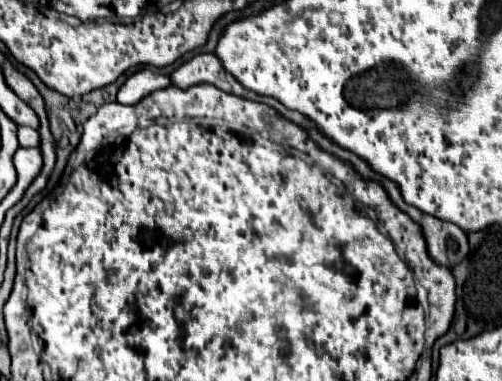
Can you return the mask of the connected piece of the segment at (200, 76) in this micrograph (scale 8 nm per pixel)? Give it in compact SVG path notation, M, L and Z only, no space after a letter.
M196 54L188 62L184 62L178 70L174 70L174 74L172 74L172 84L176 84L178 88L188 88L198 82L208 82L224 92L230 92L230 94L236 94L242 98L250 98L256 102L264 102L264 104L276 108L282 116L286 116L288 120L296 122L302 128L316 126L312 120L306 120L306 116L302 116L300 112L290 112L290 108L282 108L282 104L278 104L278 100L270 100L270 96L258 96L256 92L242 88L242 84L238 84L238 80L234 80L234 76L230 76L230 72L226 72L222 68L222 62L214 54Z

